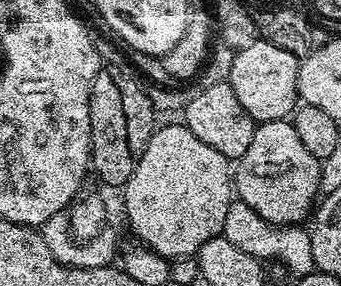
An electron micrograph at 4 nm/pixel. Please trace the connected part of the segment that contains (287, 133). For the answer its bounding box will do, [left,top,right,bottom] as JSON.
[232,119,322,227]

